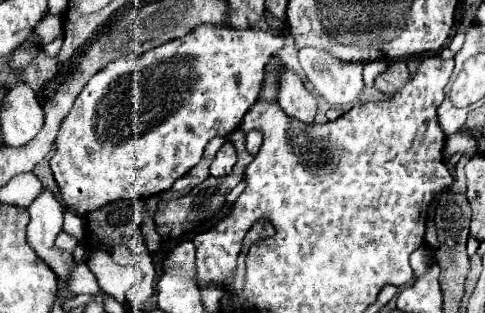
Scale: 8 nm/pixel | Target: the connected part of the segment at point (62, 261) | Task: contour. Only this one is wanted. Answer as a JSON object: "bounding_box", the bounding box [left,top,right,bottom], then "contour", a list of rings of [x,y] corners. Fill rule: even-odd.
{"bounding_box":[28,187,74,285],"contour":[[[44,187],[42,193],[30,203],[28,213],[28,243],[38,253],[38,257],[44,259],[56,271],[58,285],[62,285],[68,277],[68,269],[74,263],[70,253],[64,253],[54,247],[54,239],[62,231],[64,209],[54,197],[54,193]]]}

